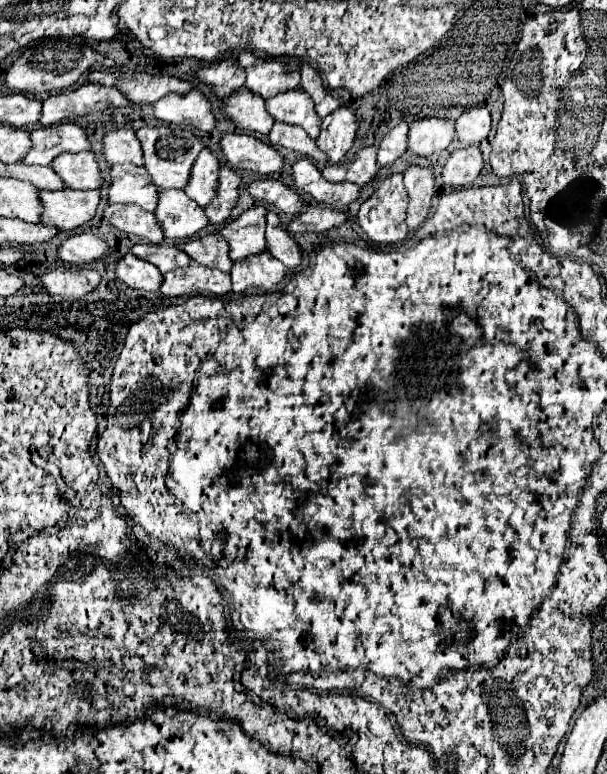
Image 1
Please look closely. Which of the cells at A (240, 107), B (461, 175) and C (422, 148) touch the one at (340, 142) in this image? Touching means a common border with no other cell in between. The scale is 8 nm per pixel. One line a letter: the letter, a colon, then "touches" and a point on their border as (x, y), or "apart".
A: apart
B: apart
C: apart

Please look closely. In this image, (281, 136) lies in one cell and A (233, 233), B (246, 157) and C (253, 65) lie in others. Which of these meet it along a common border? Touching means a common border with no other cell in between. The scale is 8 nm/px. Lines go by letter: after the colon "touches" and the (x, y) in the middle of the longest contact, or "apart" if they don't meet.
A: apart
B: touches (269, 143)
C: apart

